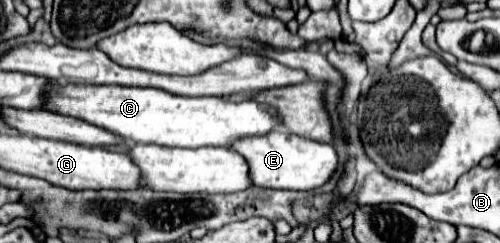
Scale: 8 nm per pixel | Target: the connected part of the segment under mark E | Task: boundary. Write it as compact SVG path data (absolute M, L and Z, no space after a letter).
M274 130L274 134L264 134L258 138L242 138L230 146L234 152L244 156L252 186L262 188L282 188L282 190L312 190L320 188L336 170L338 156L330 144L314 142L296 134L286 134Z

